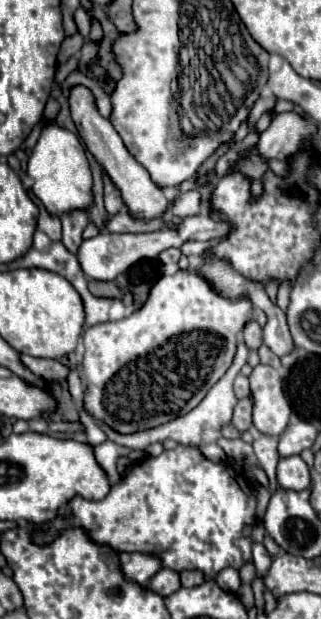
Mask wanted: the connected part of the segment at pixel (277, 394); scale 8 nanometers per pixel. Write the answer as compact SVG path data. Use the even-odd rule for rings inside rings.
M255 366L251 376L251 398L253 398L253 426L269 436L279 436L291 415L291 405L281 386L277 370L271 366Z

